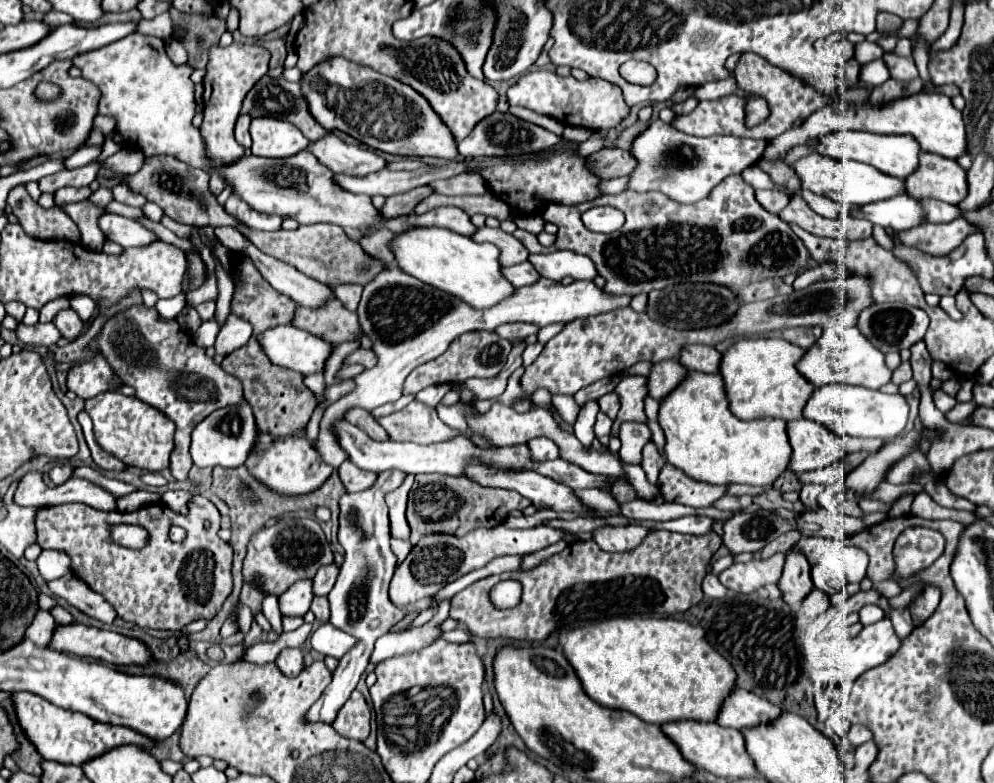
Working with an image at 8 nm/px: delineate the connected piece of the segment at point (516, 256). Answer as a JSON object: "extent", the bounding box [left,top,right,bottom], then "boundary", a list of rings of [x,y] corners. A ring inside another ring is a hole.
{"extent":[472,226,528,266],"boundary":[[[482,226],[474,232],[472,240],[494,244],[500,250],[500,264],[502,266],[512,266],[512,264],[520,264],[520,262],[528,260],[526,248],[522,248],[522,244],[512,234],[506,234],[502,228]]]}

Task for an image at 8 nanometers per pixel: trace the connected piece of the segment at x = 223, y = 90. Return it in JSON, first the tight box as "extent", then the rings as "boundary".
{"extent":[200,42,268,166],"boundary":[[[232,42],[226,48],[214,44],[208,50],[208,56],[210,60],[204,76],[204,120],[200,132],[202,140],[206,140],[206,156],[210,156],[210,164],[222,166],[244,156],[244,148],[234,140],[234,122],[248,90],[268,72],[268,50],[254,44]]]}

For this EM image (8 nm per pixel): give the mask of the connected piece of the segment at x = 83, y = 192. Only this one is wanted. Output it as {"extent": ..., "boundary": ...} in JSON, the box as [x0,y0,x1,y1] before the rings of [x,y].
{"extent":[54,186,92,206],"boundary":[[[66,186],[66,188],[60,188],[58,192],[54,193],[54,202],[58,206],[68,204],[68,202],[82,202],[82,200],[88,199],[90,194],[92,194],[90,188],[72,188],[72,186]]]}

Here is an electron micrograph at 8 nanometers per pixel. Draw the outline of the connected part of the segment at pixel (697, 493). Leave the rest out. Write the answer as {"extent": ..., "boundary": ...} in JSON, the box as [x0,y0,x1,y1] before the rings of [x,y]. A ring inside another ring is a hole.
{"extent":[658,464,728,508],"boundary":[[[671,464],[663,466],[658,477],[658,488],[666,502],[676,502],[692,508],[708,508],[714,506],[714,500],[726,496],[728,486],[712,486],[700,484],[682,474]]]}

